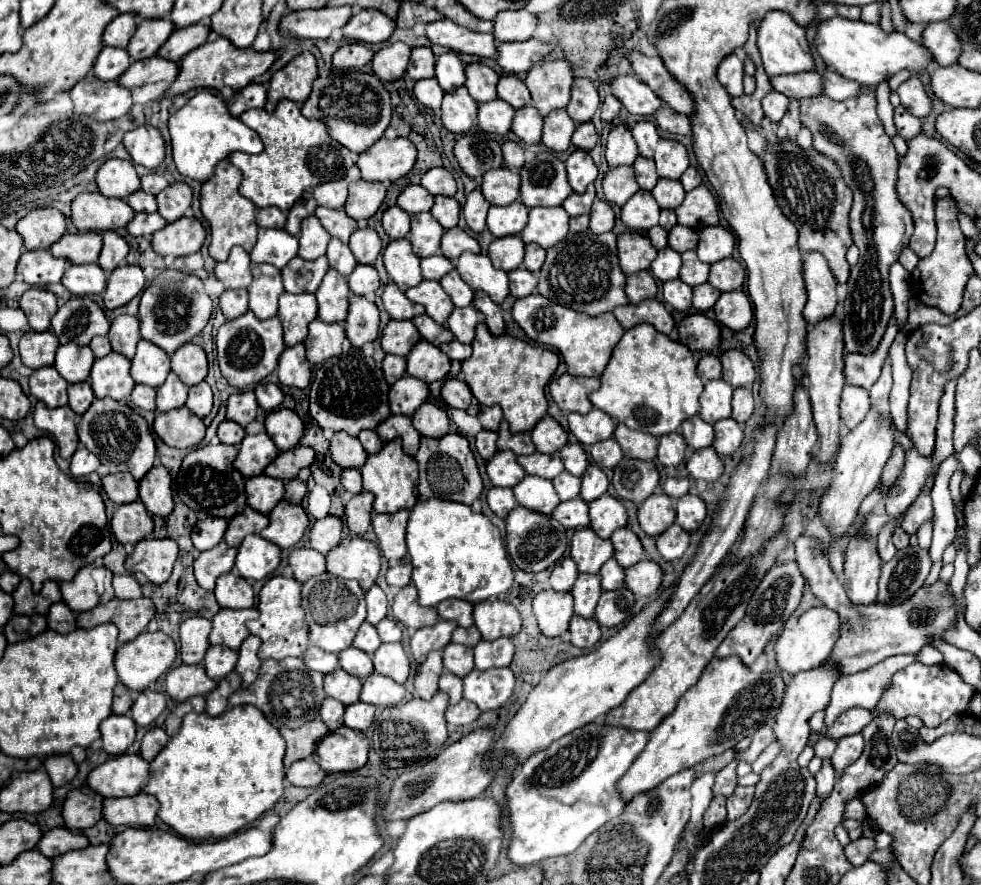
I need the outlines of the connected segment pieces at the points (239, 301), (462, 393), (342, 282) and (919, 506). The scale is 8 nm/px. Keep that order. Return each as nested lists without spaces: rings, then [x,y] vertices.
[[[235,289],[235,291],[223,291],[219,295],[221,311],[225,319],[237,319],[247,311],[247,289]]]
[[[447,379],[441,387],[441,399],[449,405],[449,407],[455,407],[455,409],[467,409],[471,399],[473,399],[473,393],[469,391],[467,383],[461,381],[461,379]]]
[[[335,269],[325,273],[319,289],[315,291],[319,301],[319,319],[325,323],[343,323],[347,317],[349,285],[343,275]]]
[[[933,479],[927,481],[923,493],[921,493],[921,495],[917,497],[917,501],[907,509],[907,517],[905,517],[903,525],[901,525],[901,529],[907,531],[909,535],[913,535],[913,533],[919,529],[919,525],[921,525],[923,521],[927,521],[927,519],[933,520],[934,510],[932,499],[929,497],[931,485],[933,485]]]

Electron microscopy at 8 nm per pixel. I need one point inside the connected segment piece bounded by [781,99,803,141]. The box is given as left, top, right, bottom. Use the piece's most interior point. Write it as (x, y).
(792, 123)

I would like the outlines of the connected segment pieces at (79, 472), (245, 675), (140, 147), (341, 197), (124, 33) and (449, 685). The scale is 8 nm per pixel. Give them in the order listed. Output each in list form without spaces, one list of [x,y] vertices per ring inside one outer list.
[[[79,445],[77,453],[73,453],[73,457],[71,457],[71,475],[77,477],[77,479],[87,477],[97,467],[99,467],[99,459],[93,453],[89,453],[89,449]]]
[[[249,635],[239,647],[239,661],[237,661],[235,671],[243,679],[243,683],[241,683],[243,689],[247,689],[259,675],[259,667],[261,667],[261,659],[257,657],[259,645],[261,645],[261,639],[255,635]]]
[[[141,125],[123,135],[123,145],[133,163],[155,169],[165,159],[165,141],[161,133],[151,125]]]
[[[339,179],[339,181],[329,181],[323,185],[317,185],[311,195],[315,197],[315,201],[323,207],[343,207],[345,199],[347,199],[347,179]]]
[[[123,13],[117,15],[107,27],[105,27],[105,35],[103,35],[103,43],[111,45],[111,47],[125,47],[133,33],[137,31],[137,23],[139,17],[135,13]]]
[[[443,673],[441,679],[439,679],[439,689],[443,693],[449,695],[449,703],[457,703],[461,701],[461,679],[455,677],[453,673]]]

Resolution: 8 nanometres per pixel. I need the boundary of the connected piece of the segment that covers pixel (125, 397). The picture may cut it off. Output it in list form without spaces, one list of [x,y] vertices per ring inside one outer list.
[[[111,351],[103,359],[95,359],[91,369],[91,387],[97,397],[111,397],[115,401],[129,401],[129,395],[135,387],[129,375],[131,361]]]

